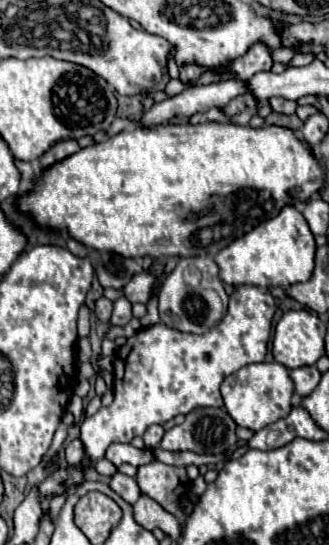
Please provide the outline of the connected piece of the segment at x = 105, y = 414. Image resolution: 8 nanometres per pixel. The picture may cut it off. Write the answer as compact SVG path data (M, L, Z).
M235 286L231 292L231 300L227 306L227 314L213 328L213 334L181 334L177 330L169 330L167 326L155 324L143 328L135 336L127 340L123 348L115 354L115 400L107 408L99 408L93 416L87 416L81 424L81 440L85 452L91 462L97 462L105 456L105 450L113 442L131 442L135 436L143 436L143 432L151 424L167 424L179 414L189 414L189 410L199 406L223 406L223 398L219 394L219 386L223 376L233 374L245 364L263 362L267 354L267 342L271 332L271 318L275 314L275 300L271 294L255 288L255 286Z

